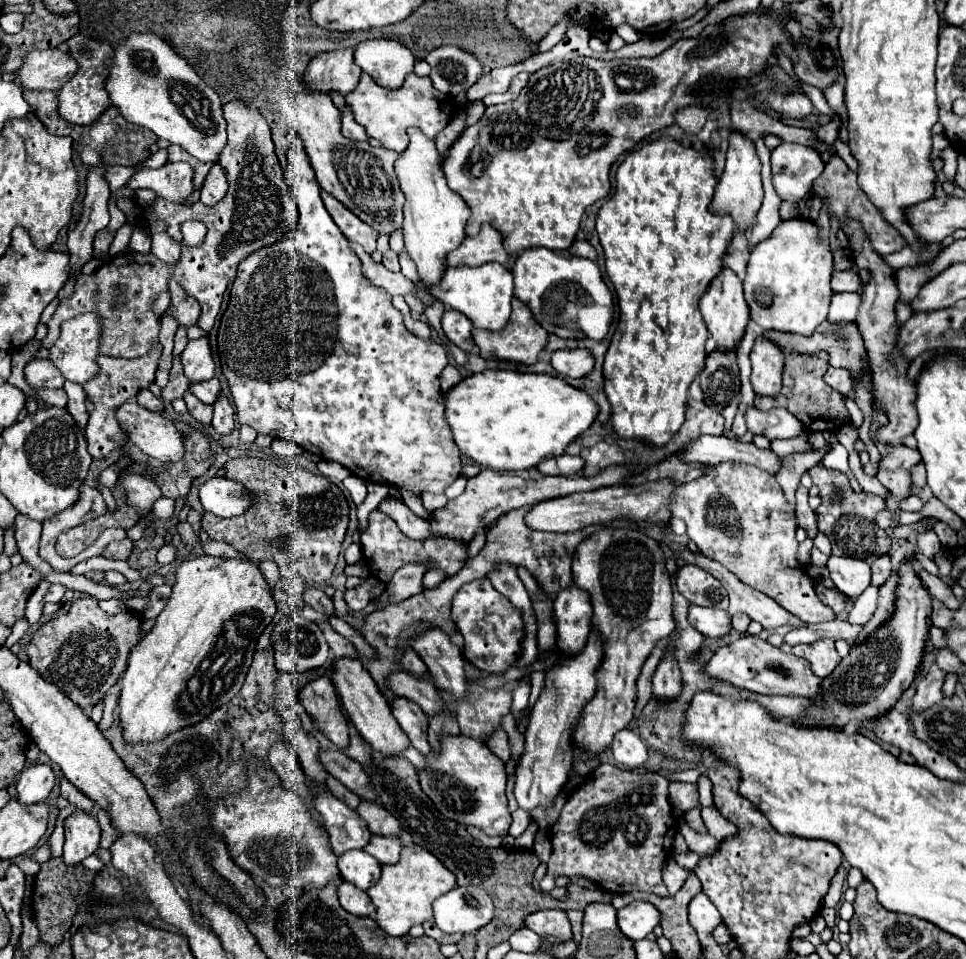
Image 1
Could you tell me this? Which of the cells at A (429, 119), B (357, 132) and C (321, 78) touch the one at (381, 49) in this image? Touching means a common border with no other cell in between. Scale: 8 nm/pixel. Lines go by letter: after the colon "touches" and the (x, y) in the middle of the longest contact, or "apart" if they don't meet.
A: touches (381, 85)
B: apart
C: touches (355, 61)

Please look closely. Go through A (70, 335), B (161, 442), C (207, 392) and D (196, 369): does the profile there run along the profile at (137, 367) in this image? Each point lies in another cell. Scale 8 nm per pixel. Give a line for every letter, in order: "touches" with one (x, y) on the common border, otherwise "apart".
A: touches (96, 374)
B: touches (117, 421)
C: apart
D: apart

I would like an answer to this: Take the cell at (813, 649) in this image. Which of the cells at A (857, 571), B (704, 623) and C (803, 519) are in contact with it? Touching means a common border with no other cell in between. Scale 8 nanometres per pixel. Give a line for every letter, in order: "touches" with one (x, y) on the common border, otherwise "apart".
A: apart
B: apart
C: apart

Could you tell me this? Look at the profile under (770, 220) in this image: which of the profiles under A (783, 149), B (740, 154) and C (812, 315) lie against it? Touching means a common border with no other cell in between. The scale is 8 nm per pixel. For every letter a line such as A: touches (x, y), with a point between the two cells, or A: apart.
A: touches (772, 178)
B: touches (762, 187)
C: touches (770, 236)

